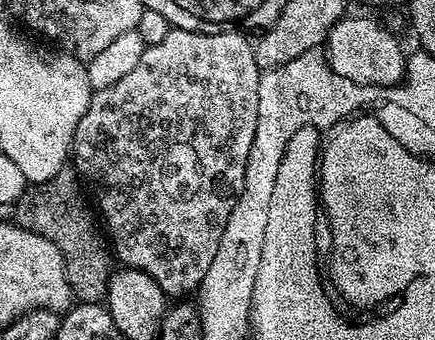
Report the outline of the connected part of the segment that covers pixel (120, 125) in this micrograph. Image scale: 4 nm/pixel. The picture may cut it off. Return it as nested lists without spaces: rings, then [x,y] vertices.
[[[178,27],[172,28],[167,37],[159,41],[159,45],[145,48],[143,57],[139,57],[139,65],[135,65],[135,69],[127,73],[127,77],[123,77],[116,85],[110,85],[107,89],[93,92],[87,105],[87,113],[83,113],[79,129],[75,129],[71,163],[78,176],[91,188],[96,210],[103,216],[103,223],[107,228],[107,235],[116,258],[120,262],[122,259],[125,267],[134,267],[147,273],[151,281],[155,281],[155,285],[159,285],[159,289],[163,289],[167,297],[189,297],[192,296],[189,295],[192,291],[194,294],[200,288],[203,277],[207,277],[207,269],[211,269],[211,261],[215,261],[219,241],[223,241],[223,229],[227,229],[227,217],[231,217],[231,209],[235,209],[243,193],[247,161],[251,145],[255,141],[255,125],[259,125],[259,81],[263,74],[255,61],[253,43],[245,39],[248,38],[240,31],[199,33]]]

